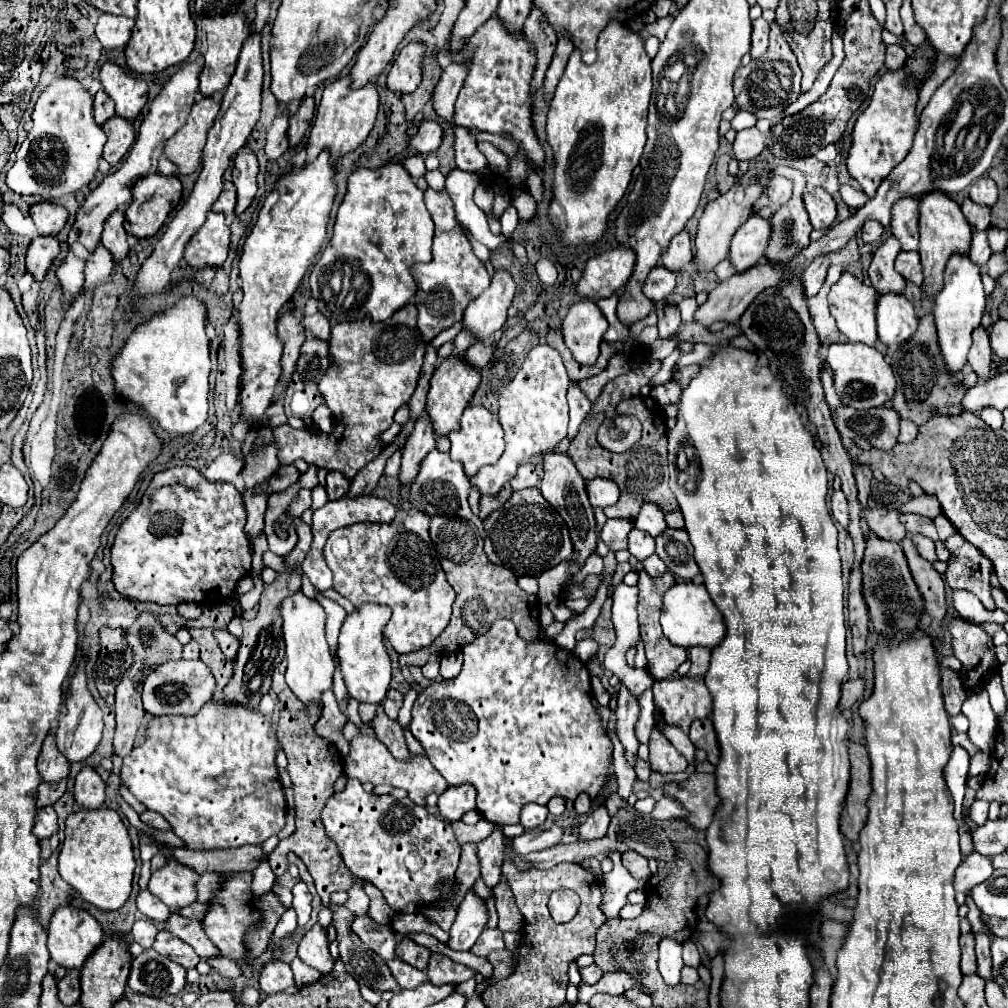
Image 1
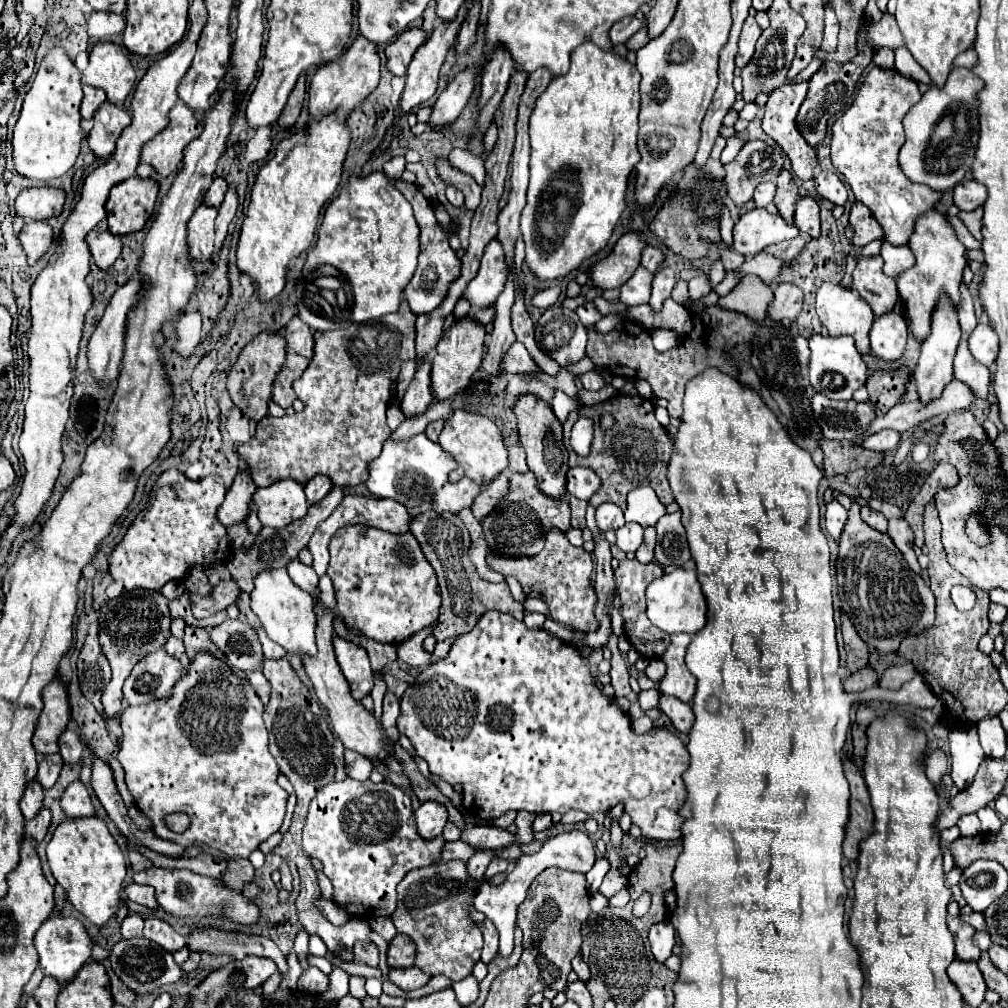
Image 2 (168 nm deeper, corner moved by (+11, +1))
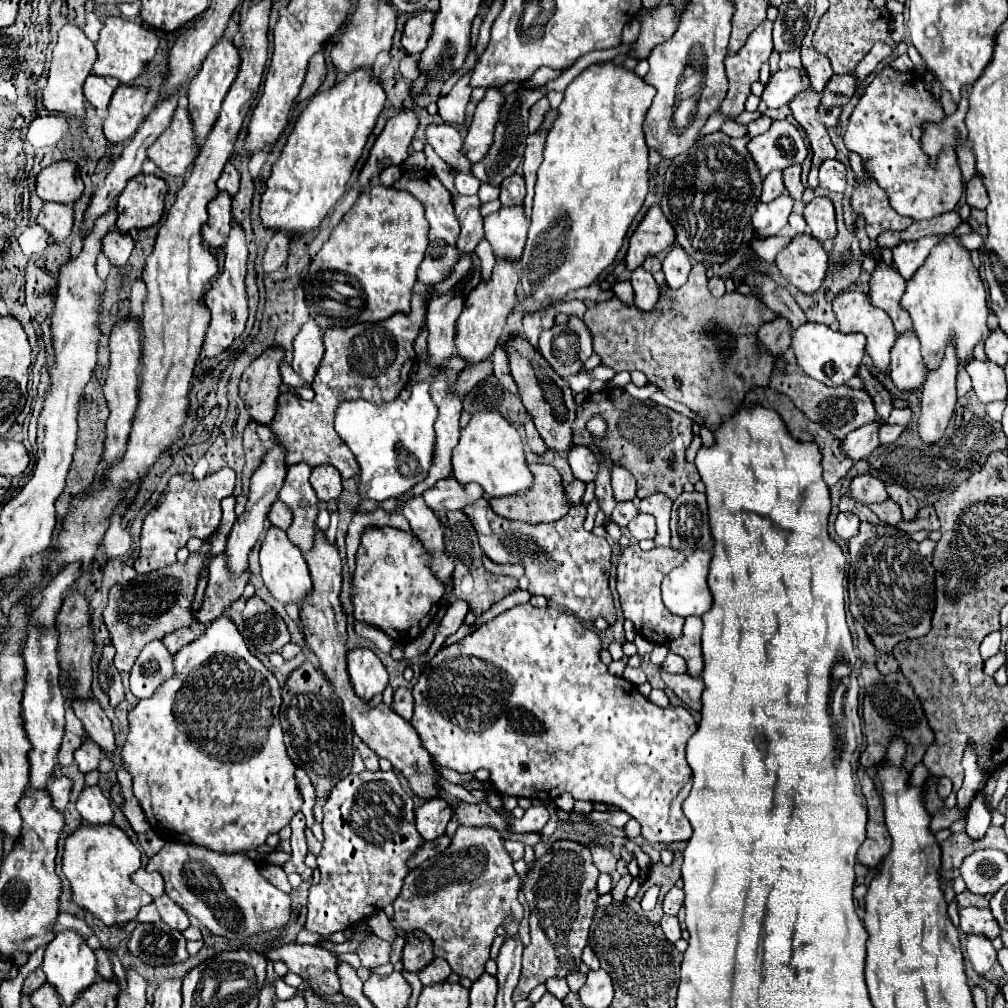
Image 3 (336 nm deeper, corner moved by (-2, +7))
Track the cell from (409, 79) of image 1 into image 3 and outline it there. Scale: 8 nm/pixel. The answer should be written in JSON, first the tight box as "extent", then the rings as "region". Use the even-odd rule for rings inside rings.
{"extent":[401,11,435,55],"region":[[[429,11],[409,17],[409,21],[405,23],[403,39],[401,39],[401,43],[409,55],[417,55],[427,47],[427,41],[433,33],[433,19],[435,19],[435,13],[429,13]]]}

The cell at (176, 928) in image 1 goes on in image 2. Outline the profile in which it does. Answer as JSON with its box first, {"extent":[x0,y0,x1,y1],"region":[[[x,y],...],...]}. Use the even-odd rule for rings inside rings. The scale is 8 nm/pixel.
{"extent":[188,929,288,973],"region":[[[218,929],[194,931],[188,937],[188,947],[192,951],[208,951],[208,953],[228,953],[234,959],[244,959],[248,955],[268,957],[276,963],[280,973],[288,971],[286,955],[278,949],[278,945],[264,935],[246,935],[246,933],[224,933]]]}

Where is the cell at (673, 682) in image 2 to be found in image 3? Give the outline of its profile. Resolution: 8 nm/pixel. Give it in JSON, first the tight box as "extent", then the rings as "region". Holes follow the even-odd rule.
{"extent":[669,617,703,677],"region":[[[687,617],[683,627],[683,637],[669,643],[669,649],[687,661],[687,675],[701,677],[703,657],[701,657],[701,617]]]}

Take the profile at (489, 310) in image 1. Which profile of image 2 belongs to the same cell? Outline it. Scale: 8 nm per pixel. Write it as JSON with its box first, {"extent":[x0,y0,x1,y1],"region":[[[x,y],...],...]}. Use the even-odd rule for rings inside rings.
{"extent":[464,237,508,307],"region":[[[494,237],[486,247],[480,259],[478,275],[468,283],[464,295],[472,303],[472,307],[488,307],[496,301],[508,281],[508,265],[506,253],[498,237]]]}

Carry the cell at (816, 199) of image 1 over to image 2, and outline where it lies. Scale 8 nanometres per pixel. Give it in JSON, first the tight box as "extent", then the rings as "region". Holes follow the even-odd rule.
{"extent":[794,197,820,239],"region":[[[812,197],[798,199],[796,213],[794,213],[794,225],[814,239],[820,235],[820,209]]]}

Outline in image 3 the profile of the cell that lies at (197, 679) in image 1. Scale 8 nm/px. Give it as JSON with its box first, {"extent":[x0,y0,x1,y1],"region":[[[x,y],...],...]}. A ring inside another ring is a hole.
{"extent":[129,641,175,699],"region":[[[151,641],[137,657],[129,683],[137,699],[153,697],[155,689],[175,675],[173,653],[163,645],[163,641]]]}

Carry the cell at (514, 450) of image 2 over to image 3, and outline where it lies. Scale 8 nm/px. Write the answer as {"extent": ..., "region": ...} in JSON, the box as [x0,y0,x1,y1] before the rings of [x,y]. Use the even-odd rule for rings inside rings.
{"extent":[525,421,547,455],"region":[[[529,421],[529,423],[525,425],[525,431],[527,431],[527,449],[529,449],[531,453],[535,453],[535,455],[543,455],[547,449],[545,449],[543,439],[539,437],[533,421]]]}

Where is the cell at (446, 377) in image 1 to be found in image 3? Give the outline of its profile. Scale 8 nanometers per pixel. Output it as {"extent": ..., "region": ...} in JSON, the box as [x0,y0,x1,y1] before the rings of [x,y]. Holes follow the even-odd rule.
{"extent":[455,261,519,365],"region":[[[497,261],[491,279],[481,281],[469,293],[469,297],[465,301],[465,309],[457,319],[457,337],[455,337],[457,357],[461,357],[467,365],[473,365],[473,363],[479,363],[479,361],[485,361],[485,359],[491,357],[495,345],[501,339],[505,319],[517,303],[517,283],[519,283],[517,263]]]}

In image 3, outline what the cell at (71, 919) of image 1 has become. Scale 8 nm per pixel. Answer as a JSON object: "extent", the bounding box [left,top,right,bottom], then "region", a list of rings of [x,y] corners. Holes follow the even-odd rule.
{"extent":[41,929,97,1005],"region":[[[67,929],[67,931],[57,933],[55,939],[47,943],[41,969],[47,975],[47,983],[57,987],[63,1005],[71,1005],[81,991],[85,991],[89,985],[93,985],[93,981],[97,977],[97,957],[95,957],[95,951],[87,945],[85,937],[81,937],[73,929]]]}

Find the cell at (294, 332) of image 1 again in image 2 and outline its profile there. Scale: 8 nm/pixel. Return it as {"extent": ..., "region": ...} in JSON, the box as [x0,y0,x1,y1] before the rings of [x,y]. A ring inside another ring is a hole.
{"extent":[228,333,286,421],"region":[[[260,333],[254,341],[250,341],[238,361],[232,365],[232,371],[228,373],[228,393],[232,403],[250,419],[260,421],[268,413],[268,401],[272,395],[272,383],[286,359],[286,341],[280,333]]]}

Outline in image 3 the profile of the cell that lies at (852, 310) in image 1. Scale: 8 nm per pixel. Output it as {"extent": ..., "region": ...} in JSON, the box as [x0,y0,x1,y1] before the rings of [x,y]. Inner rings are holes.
{"extent":[833,291,897,371],"region":[[[841,291],[835,299],[833,299],[833,311],[837,315],[839,321],[839,331],[859,331],[867,337],[867,355],[873,359],[875,367],[881,371],[889,369],[889,351],[895,343],[897,331],[891,325],[891,319],[887,317],[887,313],[883,313],[883,309],[875,307],[869,297],[861,291]]]}

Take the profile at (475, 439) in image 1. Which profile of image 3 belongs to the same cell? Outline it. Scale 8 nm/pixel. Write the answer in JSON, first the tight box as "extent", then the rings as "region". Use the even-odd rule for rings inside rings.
{"extent":[453,411,531,497],"region":[[[497,411],[473,413],[469,425],[461,429],[459,443],[453,449],[453,475],[461,485],[479,483],[489,497],[503,497],[527,489],[527,485],[531,485],[531,471],[525,463],[519,431]]]}

